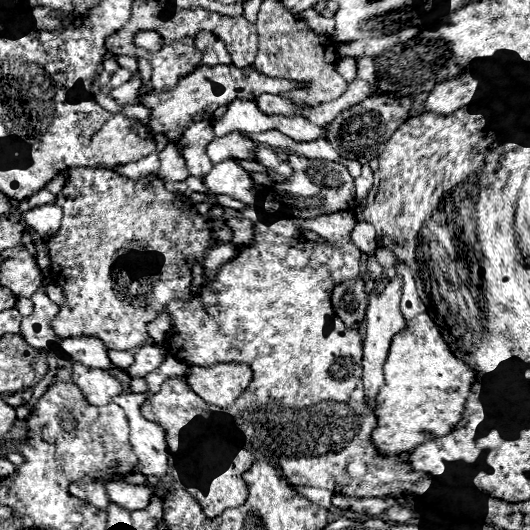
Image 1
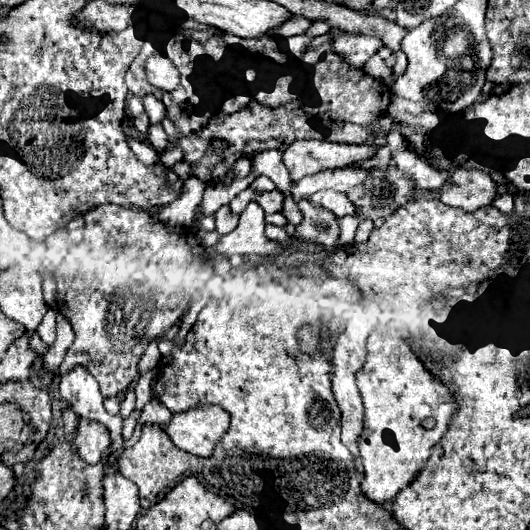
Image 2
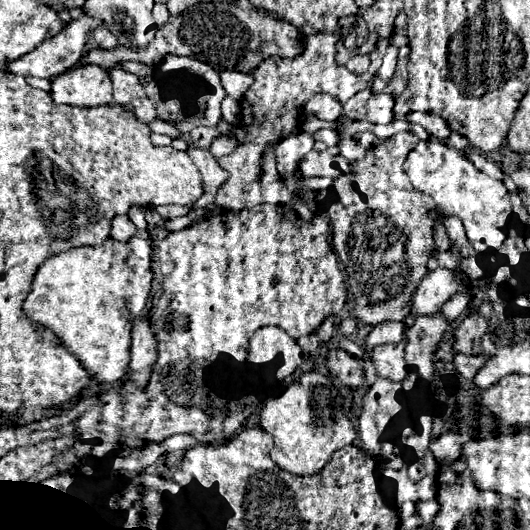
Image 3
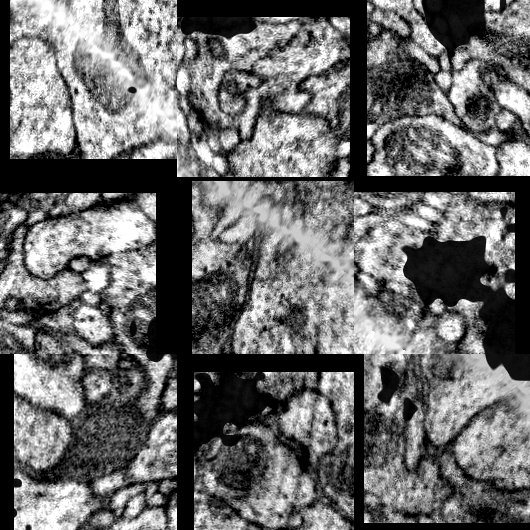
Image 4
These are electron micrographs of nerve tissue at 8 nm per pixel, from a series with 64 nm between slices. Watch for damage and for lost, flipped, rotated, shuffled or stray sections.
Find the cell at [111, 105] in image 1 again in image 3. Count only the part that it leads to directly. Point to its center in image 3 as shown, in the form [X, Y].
[396, 87]

